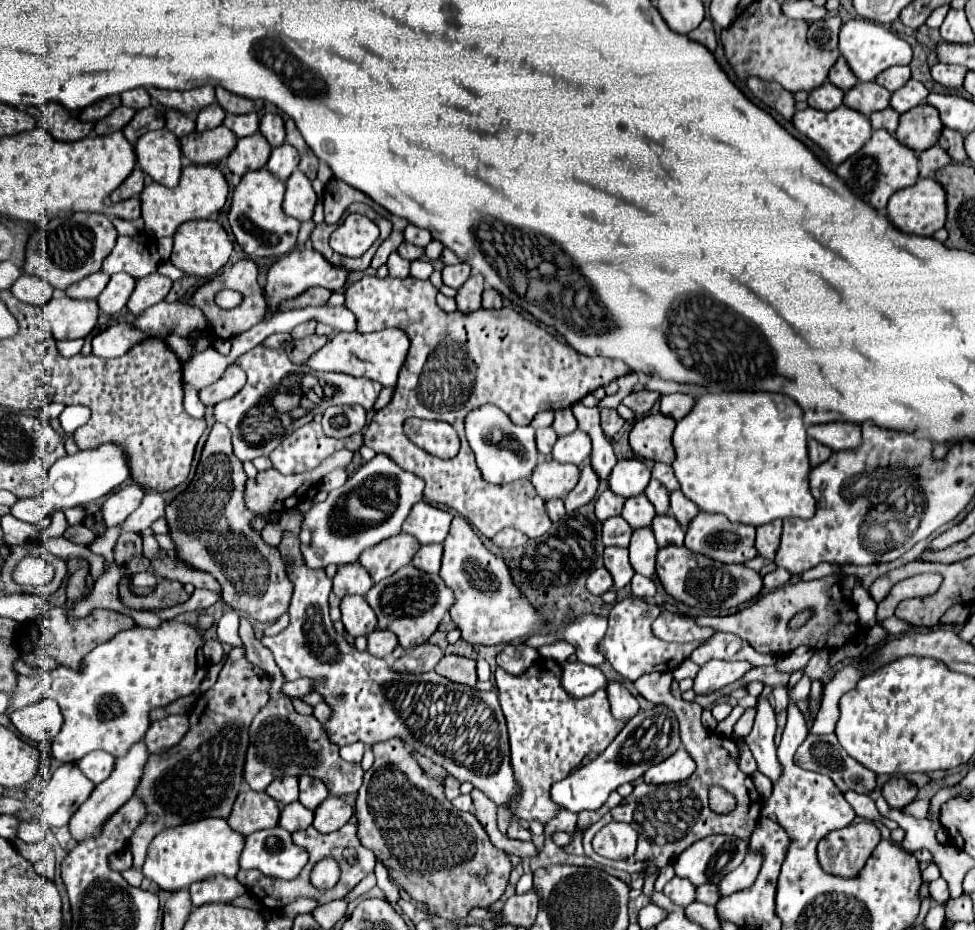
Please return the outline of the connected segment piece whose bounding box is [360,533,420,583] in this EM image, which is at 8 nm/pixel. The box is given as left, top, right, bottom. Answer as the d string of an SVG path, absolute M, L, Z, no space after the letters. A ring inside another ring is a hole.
M398 533L396 537L388 537L388 541L366 549L360 555L360 563L366 567L374 583L378 583L396 573L400 567L406 567L418 549L420 543L416 539L406 533Z

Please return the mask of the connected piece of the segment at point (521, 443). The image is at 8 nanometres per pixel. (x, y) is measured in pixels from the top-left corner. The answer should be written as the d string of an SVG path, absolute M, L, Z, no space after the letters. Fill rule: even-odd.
M485 404L467 414L464 426L467 441L478 461L478 469L486 481L510 483L522 477L530 477L538 463L534 429L530 425L512 425L506 413L492 404Z

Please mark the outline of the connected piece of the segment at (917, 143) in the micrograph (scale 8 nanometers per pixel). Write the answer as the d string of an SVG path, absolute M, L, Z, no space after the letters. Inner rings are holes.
M918 105L900 115L900 125L896 131L896 139L902 145L908 145L912 151L920 153L938 143L942 131L940 117L932 105Z

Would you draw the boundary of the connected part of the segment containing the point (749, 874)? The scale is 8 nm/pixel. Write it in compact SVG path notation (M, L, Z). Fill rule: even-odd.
M748 853L746 859L740 863L740 867L736 867L732 873L728 873L720 883L718 883L718 889L720 889L720 897L726 897L726 895L732 895L740 889L746 889L750 887L754 881L756 881L756 875L760 871L760 863L762 863L762 857L756 855L756 853Z

